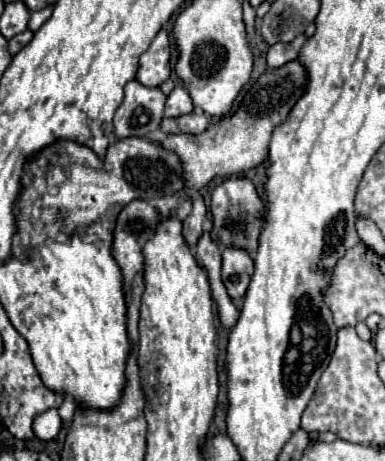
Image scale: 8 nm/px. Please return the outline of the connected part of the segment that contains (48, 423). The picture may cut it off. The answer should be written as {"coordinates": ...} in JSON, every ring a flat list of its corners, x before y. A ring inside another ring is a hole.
{"coordinates":[[48,409,48,411,44,411,44,413,40,413,40,415,34,417,32,431,34,431,34,435,38,439,50,441,50,439,54,439,58,435,60,425,62,425,62,419,60,419,58,411,56,409]]}

